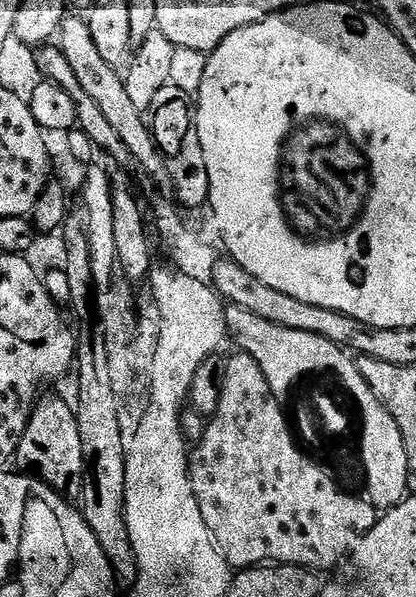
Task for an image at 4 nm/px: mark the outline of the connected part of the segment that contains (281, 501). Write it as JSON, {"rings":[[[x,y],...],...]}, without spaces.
{"rings":[[[237,352],[237,357],[227,358],[224,381],[221,383],[221,399],[218,403],[217,411],[213,414],[205,427],[205,437],[200,445],[191,450],[188,462],[188,474],[194,487],[194,499],[198,499],[198,511],[202,511],[202,519],[212,536],[212,542],[216,544],[220,554],[228,560],[229,566],[233,570],[243,571],[253,567],[263,566],[265,563],[275,563],[277,565],[299,565],[301,569],[309,571],[321,571],[320,569],[335,570],[349,556],[350,550],[375,527],[378,520],[378,510],[371,501],[363,496],[351,497],[348,493],[343,493],[336,486],[336,481],[320,465],[315,465],[306,454],[300,453],[296,446],[296,441],[292,438],[292,429],[288,426],[290,422],[289,414],[285,406],[270,391],[270,383],[266,383],[266,375],[262,367],[249,353]]]}

